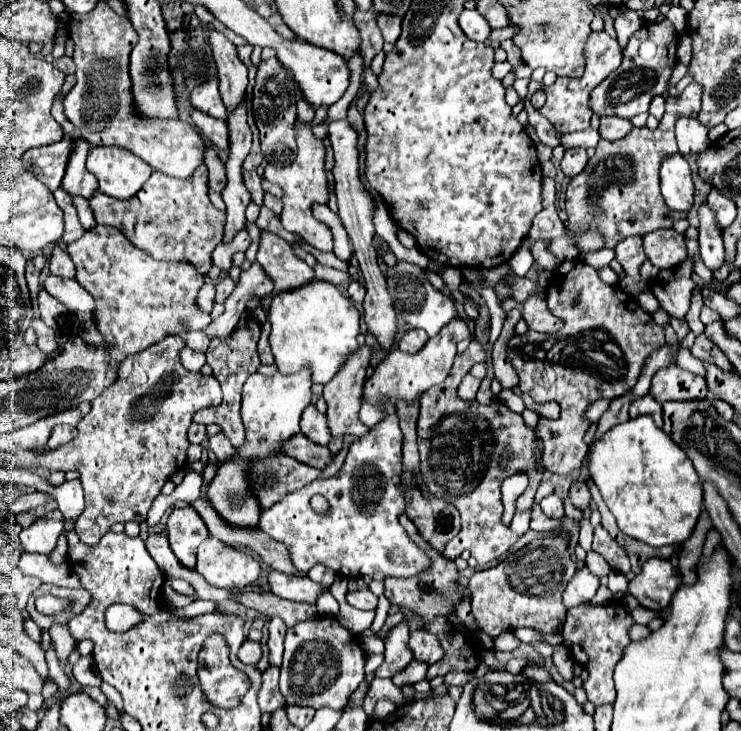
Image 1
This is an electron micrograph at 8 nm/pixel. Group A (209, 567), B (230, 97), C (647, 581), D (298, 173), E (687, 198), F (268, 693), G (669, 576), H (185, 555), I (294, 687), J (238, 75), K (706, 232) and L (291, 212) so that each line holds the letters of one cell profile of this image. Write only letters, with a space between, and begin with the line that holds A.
A
B J
C G
D L
E
F
H
I
K

